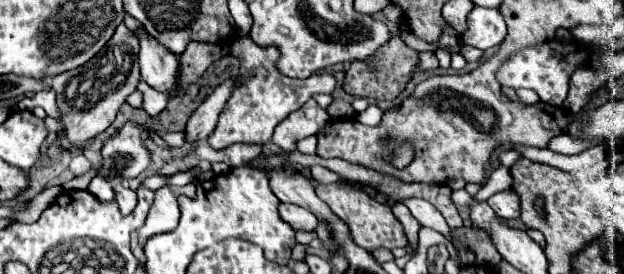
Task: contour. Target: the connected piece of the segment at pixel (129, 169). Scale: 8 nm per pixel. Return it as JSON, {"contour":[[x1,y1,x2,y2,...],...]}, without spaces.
{"contour":[[125,122,125,126,103,142,103,168,97,174,105,174,113,178,115,174,123,174,125,178,139,176,149,164,149,152,141,140,141,128,133,122]]}

